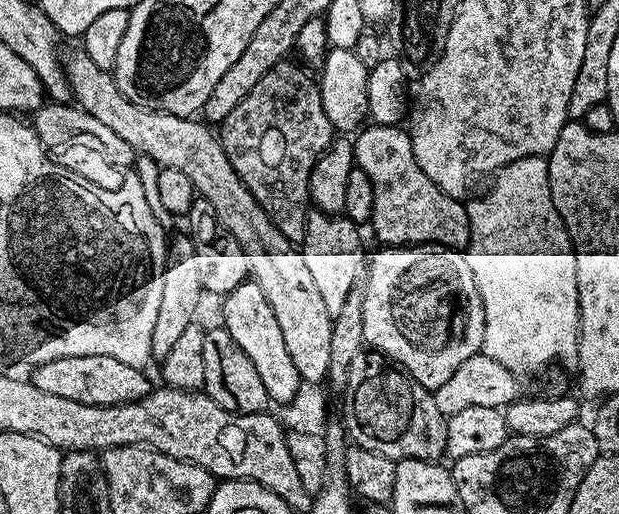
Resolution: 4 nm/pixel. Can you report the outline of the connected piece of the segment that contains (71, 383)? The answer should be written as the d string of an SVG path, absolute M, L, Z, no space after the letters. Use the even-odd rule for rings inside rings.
M65 356L61 360L38 363L32 370L35 371L29 374L29 378L37 388L53 392L53 396L62 396L64 400L77 400L77 404L125 404L141 400L153 389L153 383L143 370L133 368L133 364L124 364L119 357L113 356Z

